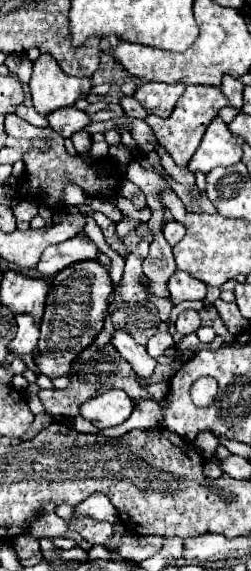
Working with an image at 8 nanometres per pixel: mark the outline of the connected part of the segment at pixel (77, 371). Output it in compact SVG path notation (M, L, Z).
M95 342L91 346L87 346L73 362L71 362L71 372L69 372L69 386L65 390L39 390L39 398L47 410L47 414L51 416L77 416L79 414L79 406L93 398L93 396L99 396L107 390L113 390L113 388L119 388L119 390L125 390L129 398L133 400L141 400L141 398L151 398L151 394L145 390L147 384L153 384L153 382L161 382L161 380L169 380L175 370L179 368L177 362L171 362L171 364L157 364L155 366L155 372L151 378L147 380L141 380L141 376L135 376L133 368L127 364L127 360L123 360L117 352L117 348L109 342L105 346L97 346Z

